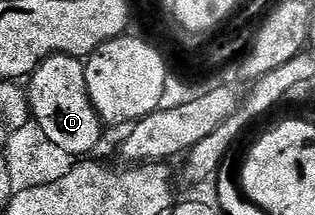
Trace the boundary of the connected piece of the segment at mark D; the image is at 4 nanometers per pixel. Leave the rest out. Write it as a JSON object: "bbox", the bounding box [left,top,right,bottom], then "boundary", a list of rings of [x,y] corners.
{"bbox":[28,54,104,156],"boundary":[[[53,54],[45,58],[28,79],[28,101],[32,120],[44,130],[45,135],[48,136],[49,140],[52,140],[53,144],[59,148],[64,148],[73,156],[93,155],[94,149],[102,138],[104,123],[90,99],[88,80],[86,79],[86,64],[83,59],[73,58],[67,54]]]}

